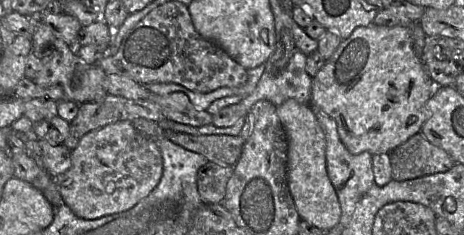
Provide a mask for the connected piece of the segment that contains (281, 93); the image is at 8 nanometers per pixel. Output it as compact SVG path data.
M277 41L275 51L264 64L265 69L256 88L239 103L247 112L260 100L270 101L276 107L288 99L310 105L313 78L305 70L307 55L296 50L286 67L277 72L275 63L282 56L282 46Z

